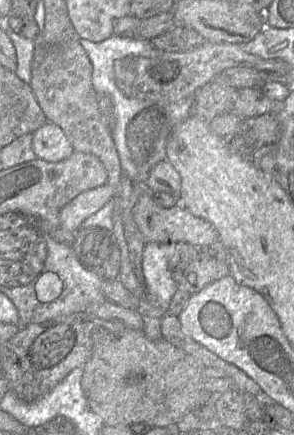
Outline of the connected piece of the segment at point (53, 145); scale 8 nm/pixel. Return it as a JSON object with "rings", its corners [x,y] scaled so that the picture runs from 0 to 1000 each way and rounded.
{"rings":[[[173,278],[112,306],[109,336],[122,361],[163,372],[211,370],[252,349],[214,299]]]}

